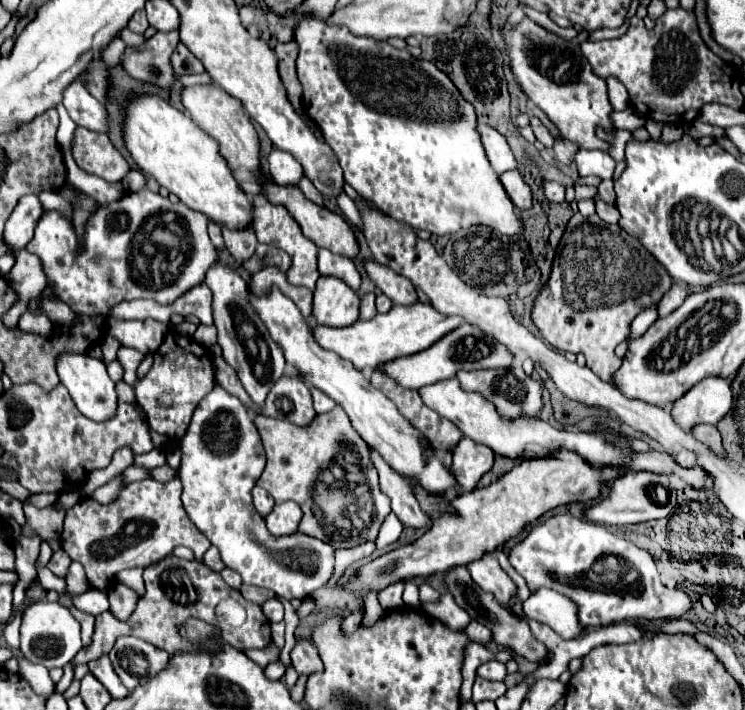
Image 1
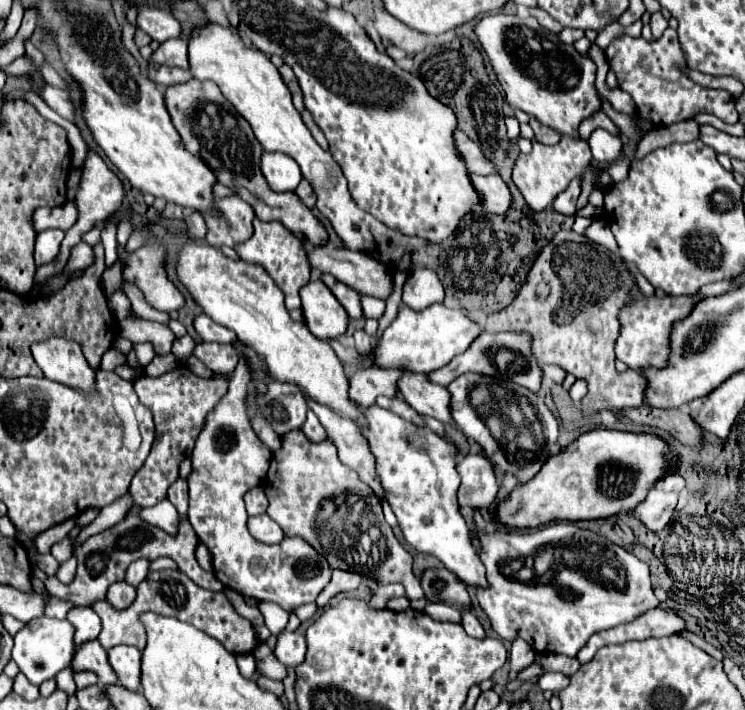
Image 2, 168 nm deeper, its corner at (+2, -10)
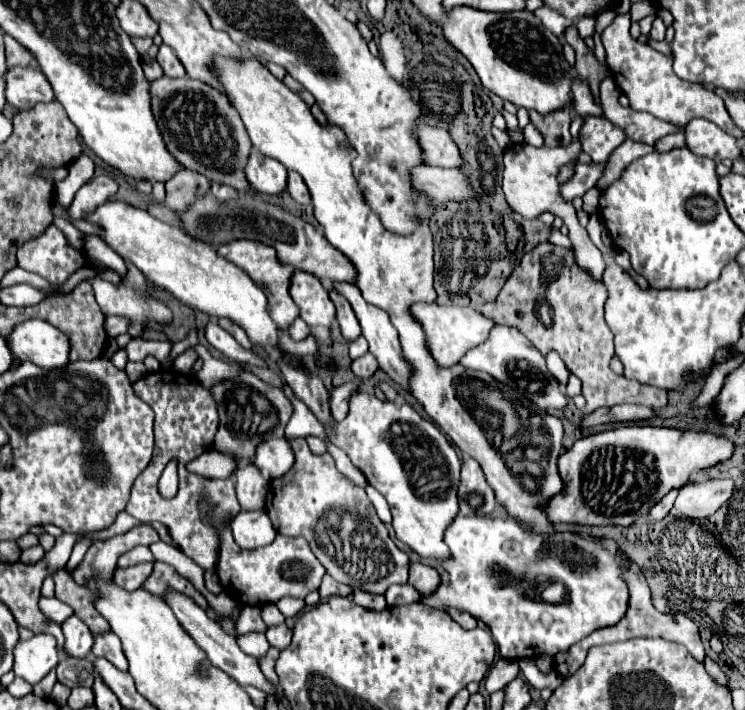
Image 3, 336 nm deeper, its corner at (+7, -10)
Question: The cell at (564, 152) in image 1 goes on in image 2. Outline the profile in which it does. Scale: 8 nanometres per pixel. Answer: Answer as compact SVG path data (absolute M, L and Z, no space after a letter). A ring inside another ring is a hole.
M563 136L557 146L545 146L541 142L535 142L529 154L519 154L513 168L513 182L523 194L529 208L533 212L543 212L577 174L583 174L587 170L589 164L591 164L591 150L589 144L581 138Z

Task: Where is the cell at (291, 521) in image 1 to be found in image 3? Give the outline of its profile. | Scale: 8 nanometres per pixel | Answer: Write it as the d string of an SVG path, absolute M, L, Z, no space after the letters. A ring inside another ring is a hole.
M264 510L240 512L232 520L232 534L236 542L244 548L266 546L276 538L276 530Z

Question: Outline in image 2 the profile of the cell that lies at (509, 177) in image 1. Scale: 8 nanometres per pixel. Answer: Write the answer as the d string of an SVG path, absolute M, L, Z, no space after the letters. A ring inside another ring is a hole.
M471 174L471 184L477 190L477 194L481 196L479 208L483 212L493 212L493 214L503 214L509 204L511 204L511 194L509 188L505 186L505 182L497 176L497 174L489 174L489 176L477 176Z

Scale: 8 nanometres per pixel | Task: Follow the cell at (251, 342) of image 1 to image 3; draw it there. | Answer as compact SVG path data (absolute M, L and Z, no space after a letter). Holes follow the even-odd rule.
M268 440L256 448L254 464L260 468L266 480L272 480L290 470L294 464L294 454L288 444L282 444L282 440Z

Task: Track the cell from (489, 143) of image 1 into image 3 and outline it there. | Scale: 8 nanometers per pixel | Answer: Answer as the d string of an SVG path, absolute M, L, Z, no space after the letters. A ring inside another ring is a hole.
M418 124L416 136L424 152L424 162L428 166L462 168L460 150L456 150L456 144L452 142L448 130L428 124Z

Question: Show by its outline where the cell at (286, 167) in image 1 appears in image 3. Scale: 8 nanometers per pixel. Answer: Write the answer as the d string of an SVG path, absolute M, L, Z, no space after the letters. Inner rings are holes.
M252 148L246 164L246 178L260 194L280 194L288 182L288 170L276 158L266 158L260 150Z

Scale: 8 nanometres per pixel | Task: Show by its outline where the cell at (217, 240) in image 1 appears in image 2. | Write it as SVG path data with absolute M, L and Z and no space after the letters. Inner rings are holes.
M193 212L193 214L189 216L187 230L189 230L189 236L191 236L191 238L199 238L199 240L205 238L207 226L205 226L205 220L203 220L203 216L201 216L199 212Z

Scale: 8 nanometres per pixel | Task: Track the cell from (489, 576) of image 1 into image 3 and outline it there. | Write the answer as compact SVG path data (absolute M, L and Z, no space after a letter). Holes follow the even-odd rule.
M362 390L350 398L348 416L336 424L336 428L326 428L328 438L342 448L352 464L362 470L368 484L372 484L388 502L392 512L392 526L396 538L408 544L424 560L446 562L450 550L444 544L444 530L452 524L452 518L458 514L458 480L460 480L460 458L448 438L428 420L424 420L410 404L394 406L394 402L378 400L374 394Z

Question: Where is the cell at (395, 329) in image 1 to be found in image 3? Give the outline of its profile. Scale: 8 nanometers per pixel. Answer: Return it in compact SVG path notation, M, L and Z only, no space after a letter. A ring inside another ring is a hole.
M416 302L412 306L412 316L420 322L426 342L428 342L428 352L432 352L432 358L436 358L438 366L454 366L458 360L472 348L482 344L488 338L490 328L494 326L492 320L484 318L480 312L474 308L464 308L464 306L438 306L436 302L426 304L426 302Z

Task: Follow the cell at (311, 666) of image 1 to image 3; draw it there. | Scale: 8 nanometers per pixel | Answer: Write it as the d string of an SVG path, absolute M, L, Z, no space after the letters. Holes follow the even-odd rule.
M280 624L280 626L268 628L266 638L268 638L270 646L274 646L278 650L286 650L288 648L288 642L292 640L292 630L286 624Z

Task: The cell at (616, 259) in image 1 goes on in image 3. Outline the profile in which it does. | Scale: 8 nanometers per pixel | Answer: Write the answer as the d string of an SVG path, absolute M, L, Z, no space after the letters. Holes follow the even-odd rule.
M544 242L522 256L520 266L506 280L496 302L484 304L480 312L496 324L514 324L542 356L556 350L566 368L582 380L586 412L614 404L640 404L654 410L664 408L668 402L666 390L628 380L610 370L608 364L614 358L614 342L612 332L604 322L606 298L608 292L604 290L604 284L576 266L572 248ZM544 280L550 282L544 286Z

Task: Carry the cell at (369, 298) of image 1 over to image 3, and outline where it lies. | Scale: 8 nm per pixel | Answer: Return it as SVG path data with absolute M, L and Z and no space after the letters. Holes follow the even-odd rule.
M366 352L364 356L352 360L352 372L354 372L358 378L362 378L362 380L364 380L364 378L370 378L376 370L378 370L378 362L376 362L376 358L374 358L370 352Z

